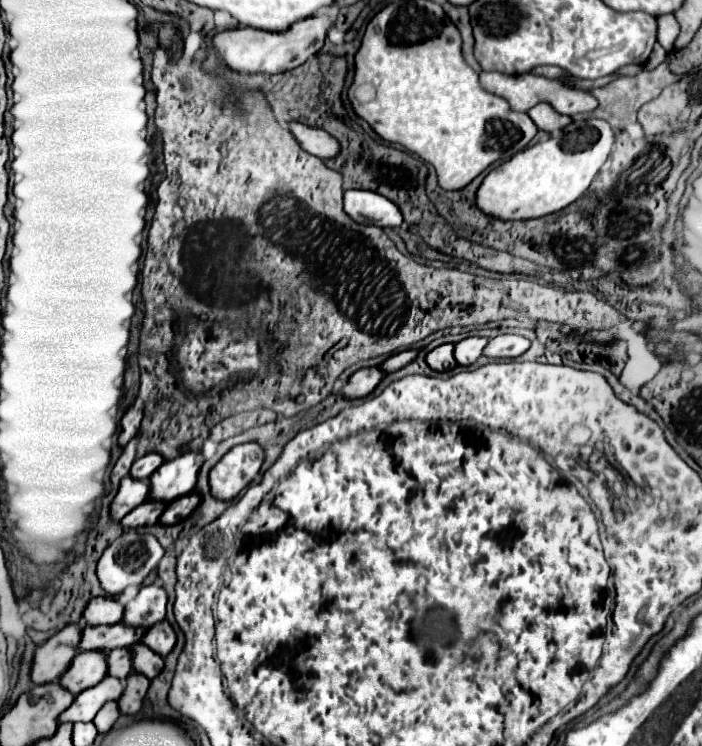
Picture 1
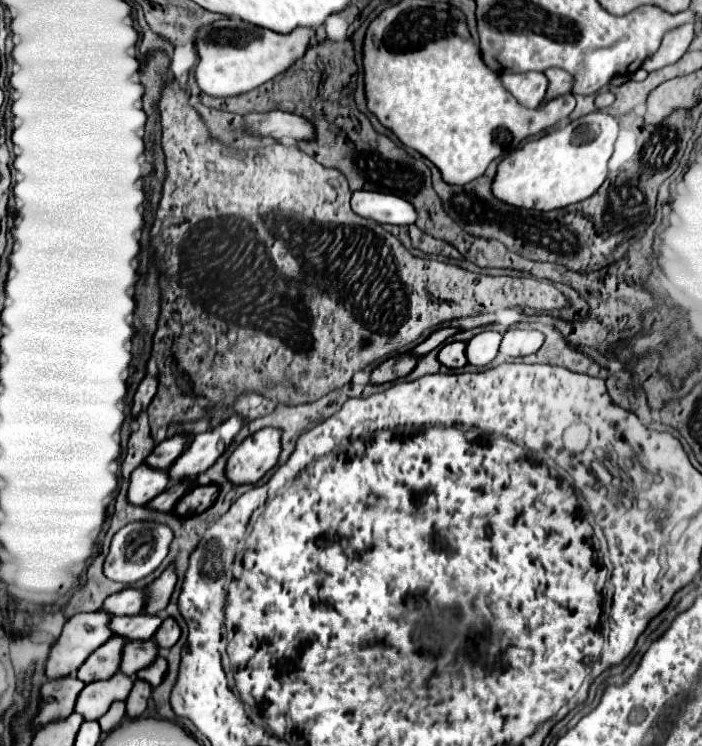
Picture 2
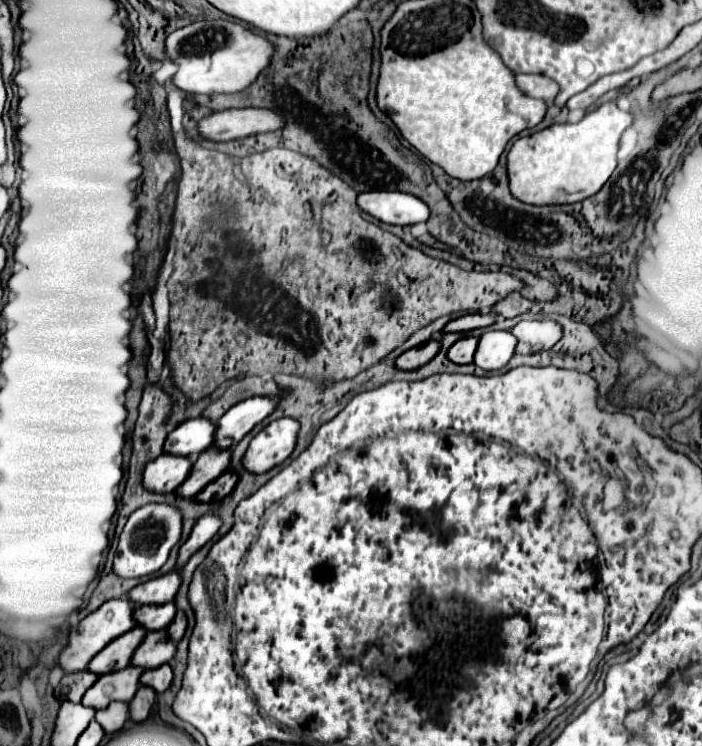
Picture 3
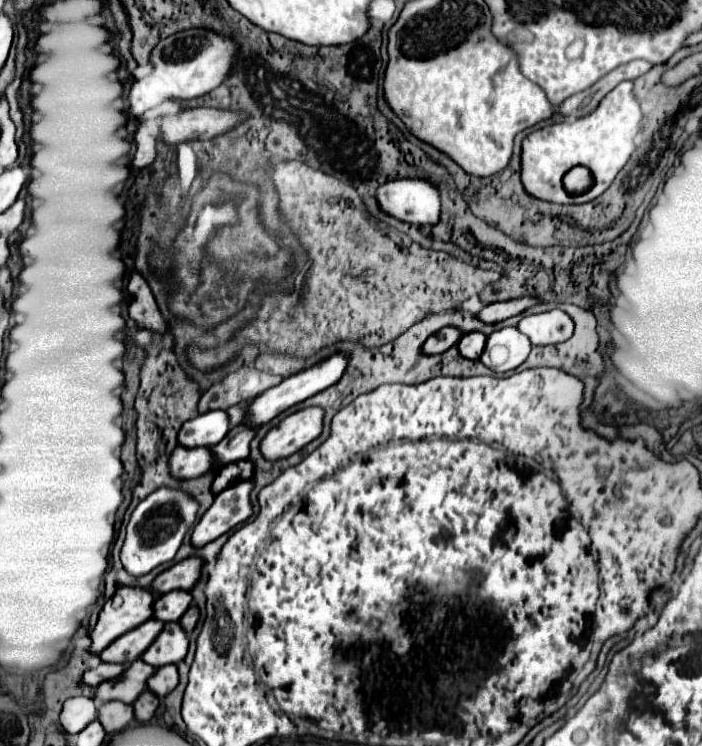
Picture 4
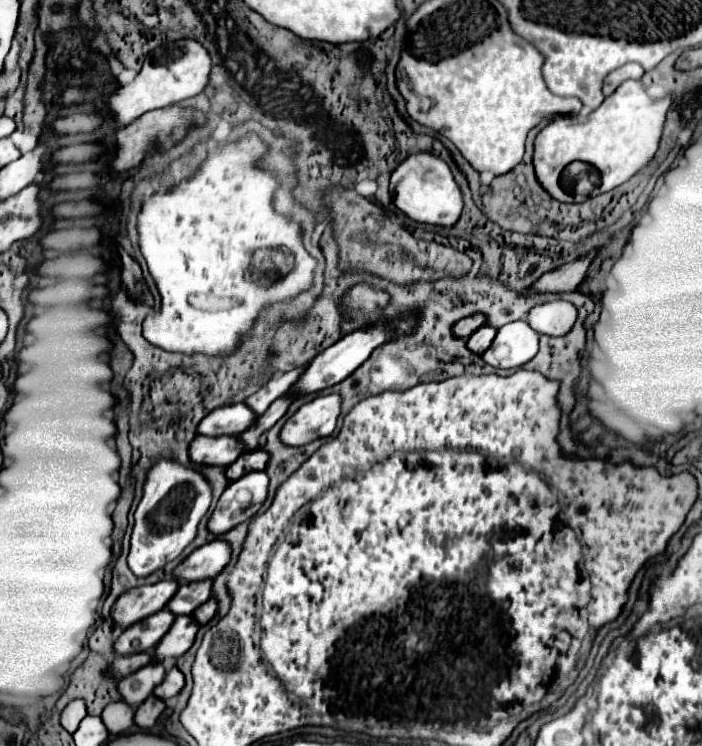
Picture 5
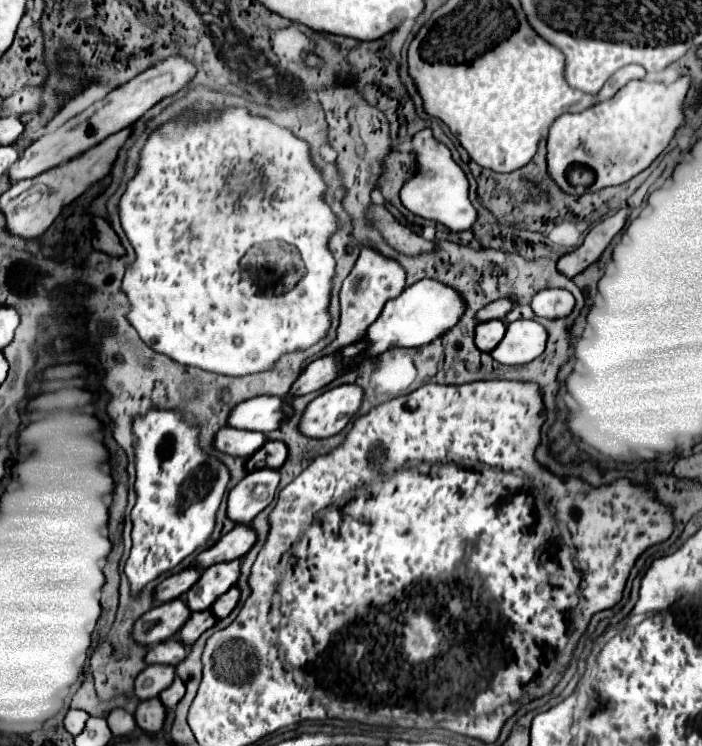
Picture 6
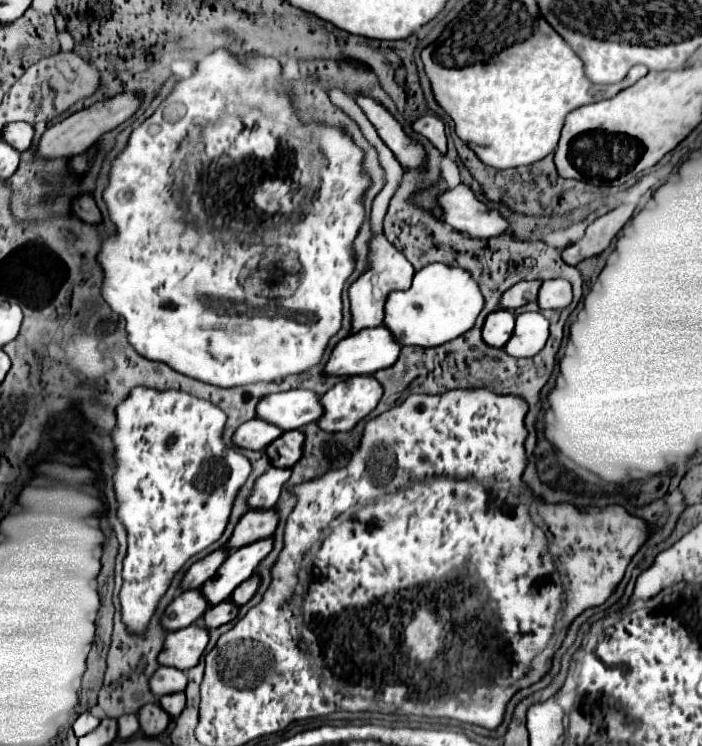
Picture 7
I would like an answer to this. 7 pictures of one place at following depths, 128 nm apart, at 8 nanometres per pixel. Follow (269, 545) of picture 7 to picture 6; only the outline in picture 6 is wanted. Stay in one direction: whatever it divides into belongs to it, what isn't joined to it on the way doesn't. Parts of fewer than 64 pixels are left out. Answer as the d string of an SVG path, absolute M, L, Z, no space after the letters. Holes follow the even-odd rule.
M236 558L236 560L220 562L206 568L200 580L184 594L184 598L188 600L188 606L192 610L210 610L212 604L238 582L242 562L244 558Z

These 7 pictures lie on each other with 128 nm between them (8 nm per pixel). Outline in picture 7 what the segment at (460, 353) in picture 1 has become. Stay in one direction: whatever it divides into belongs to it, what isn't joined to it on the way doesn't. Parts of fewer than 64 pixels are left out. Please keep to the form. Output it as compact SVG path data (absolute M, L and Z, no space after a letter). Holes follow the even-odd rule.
M524 312L516 316L516 328L504 350L516 358L534 356L548 340L548 318L542 312Z

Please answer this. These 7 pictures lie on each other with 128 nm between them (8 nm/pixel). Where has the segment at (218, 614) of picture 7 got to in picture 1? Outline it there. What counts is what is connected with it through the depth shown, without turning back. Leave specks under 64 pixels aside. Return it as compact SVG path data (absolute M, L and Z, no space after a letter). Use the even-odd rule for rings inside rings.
M116 648L108 652L108 672L110 676L124 680L132 672L132 650L130 648Z

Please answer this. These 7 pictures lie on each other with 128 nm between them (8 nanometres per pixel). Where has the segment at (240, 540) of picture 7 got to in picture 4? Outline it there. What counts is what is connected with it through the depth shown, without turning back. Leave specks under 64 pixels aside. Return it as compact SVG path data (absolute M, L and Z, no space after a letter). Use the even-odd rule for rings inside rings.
M190 556L172 568L158 574L158 578L152 582L152 590L156 594L172 592L172 590L192 590L194 584L200 580L204 560L200 556Z

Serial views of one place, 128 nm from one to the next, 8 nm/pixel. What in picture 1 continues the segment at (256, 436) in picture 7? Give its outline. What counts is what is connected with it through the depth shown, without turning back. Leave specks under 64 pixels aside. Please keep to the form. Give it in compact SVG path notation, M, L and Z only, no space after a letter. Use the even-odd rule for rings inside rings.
M126 476L120 482L120 490L110 506L110 516L114 520L122 520L132 508L140 506L150 494L150 484L146 480L138 480L132 476Z

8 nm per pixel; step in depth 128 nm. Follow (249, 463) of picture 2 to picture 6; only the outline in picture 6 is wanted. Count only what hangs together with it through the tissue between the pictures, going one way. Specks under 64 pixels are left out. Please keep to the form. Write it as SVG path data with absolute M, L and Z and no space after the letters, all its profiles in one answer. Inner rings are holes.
M342 384L314 398L300 420L300 432L312 438L330 438L346 428L358 414L364 390L358 384Z

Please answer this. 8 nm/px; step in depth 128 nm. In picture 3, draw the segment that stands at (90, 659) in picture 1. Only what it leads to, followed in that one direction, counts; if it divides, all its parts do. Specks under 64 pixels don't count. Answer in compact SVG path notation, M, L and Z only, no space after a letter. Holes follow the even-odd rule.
M136 626L136 628L132 628L132 632L126 632L124 636L112 640L108 644L108 648L100 650L100 654L96 654L90 660L88 670L90 672L100 672L100 676L102 676L104 672L126 668L130 664L134 652L136 652L136 648L142 644L146 634L148 634L146 628Z

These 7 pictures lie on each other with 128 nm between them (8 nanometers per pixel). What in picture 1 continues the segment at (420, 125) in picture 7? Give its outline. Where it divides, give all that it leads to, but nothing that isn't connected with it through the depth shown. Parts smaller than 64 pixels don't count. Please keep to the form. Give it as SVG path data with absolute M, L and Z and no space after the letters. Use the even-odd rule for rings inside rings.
M346 190L344 210L352 220L376 224L380 228L396 228L404 222L400 208L392 200L386 200L384 196L370 190Z

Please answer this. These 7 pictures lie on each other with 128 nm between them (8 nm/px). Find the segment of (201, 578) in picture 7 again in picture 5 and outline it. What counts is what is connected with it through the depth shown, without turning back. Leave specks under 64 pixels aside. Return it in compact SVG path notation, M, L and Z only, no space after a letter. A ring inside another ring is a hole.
M172 578L152 586L140 586L124 592L112 610L116 628L128 628L130 624L162 610L170 602L170 598L176 594L178 586L180 586L178 580Z

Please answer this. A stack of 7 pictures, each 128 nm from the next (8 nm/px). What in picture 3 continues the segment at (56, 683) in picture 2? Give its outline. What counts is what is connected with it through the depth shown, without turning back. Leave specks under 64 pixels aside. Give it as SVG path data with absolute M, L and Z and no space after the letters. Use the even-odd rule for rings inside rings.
M82 670L82 672L70 672L64 674L58 688L54 690L56 696L60 700L72 700L72 702L80 702L82 694L98 680L98 674Z

